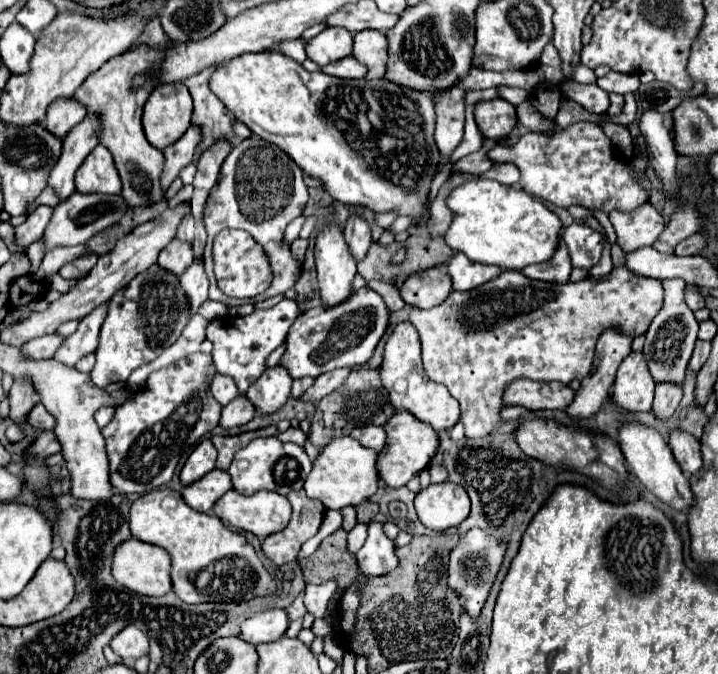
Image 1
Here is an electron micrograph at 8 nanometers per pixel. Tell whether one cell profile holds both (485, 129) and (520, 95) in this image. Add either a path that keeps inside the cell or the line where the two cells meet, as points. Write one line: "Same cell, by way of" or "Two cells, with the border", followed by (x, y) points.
Two cells, with the border (500, 97), (501, 99), (505, 99), (505, 101), (512, 103), (515, 107)

